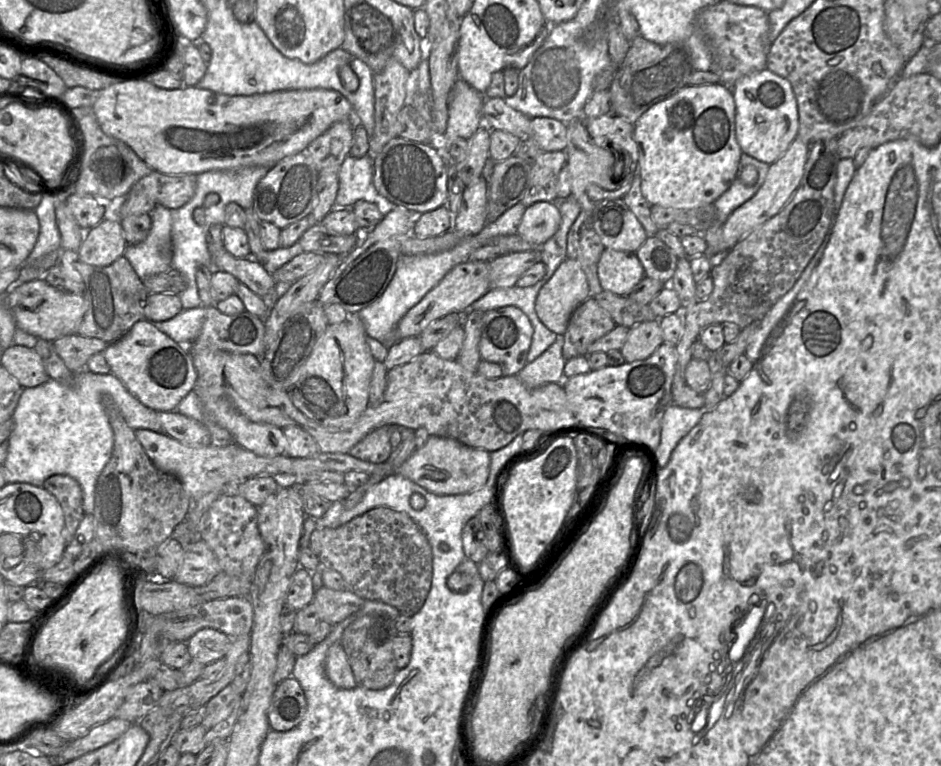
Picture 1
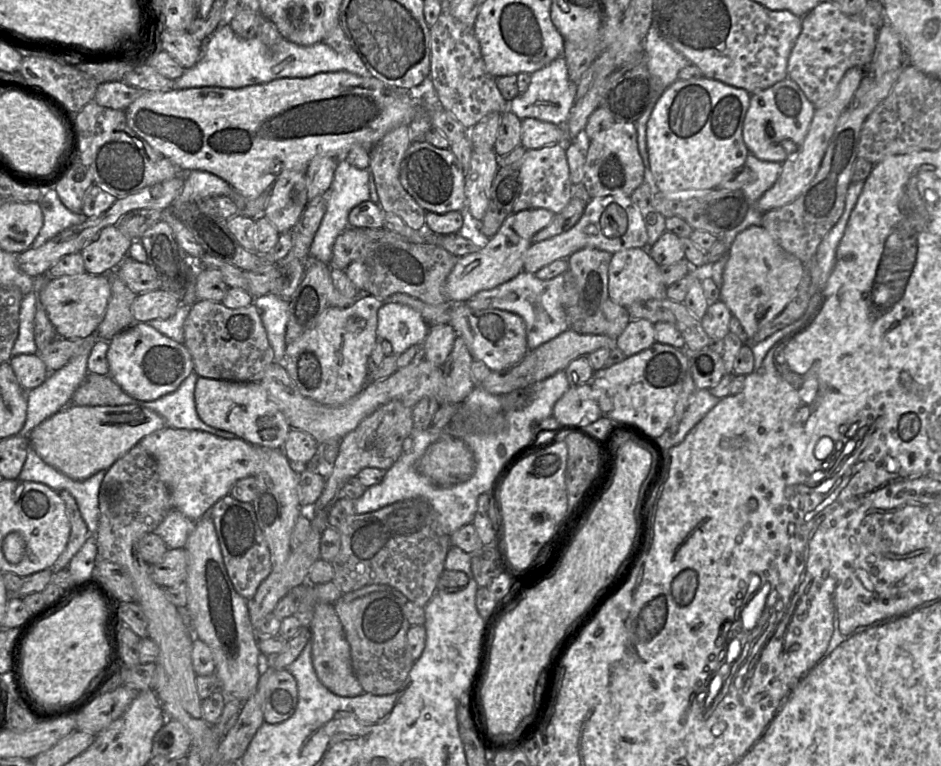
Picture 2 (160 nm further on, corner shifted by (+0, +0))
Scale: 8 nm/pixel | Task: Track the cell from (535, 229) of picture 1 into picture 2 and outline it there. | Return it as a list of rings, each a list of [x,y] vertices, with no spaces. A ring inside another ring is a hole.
[[[532,208],[511,213],[499,230],[478,251],[458,257],[445,283],[449,301],[465,303],[476,293],[501,285],[523,271],[525,254],[532,245],[532,237],[547,227],[555,214],[545,208]]]

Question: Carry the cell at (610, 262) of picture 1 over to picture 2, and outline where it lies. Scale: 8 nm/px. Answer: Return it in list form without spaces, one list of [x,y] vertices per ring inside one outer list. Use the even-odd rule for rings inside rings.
[[[629,248],[613,253],[608,270],[609,299],[627,308],[636,301],[667,299],[660,267],[646,248]]]

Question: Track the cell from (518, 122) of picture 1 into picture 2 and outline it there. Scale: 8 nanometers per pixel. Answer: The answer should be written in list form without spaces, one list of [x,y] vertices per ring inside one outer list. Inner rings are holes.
[[[444,8],[437,21],[430,27],[431,63],[430,74],[442,106],[467,129],[473,128],[491,112],[503,114],[509,110],[507,102],[499,91],[496,78],[485,66],[480,43],[473,26],[452,16]]]

